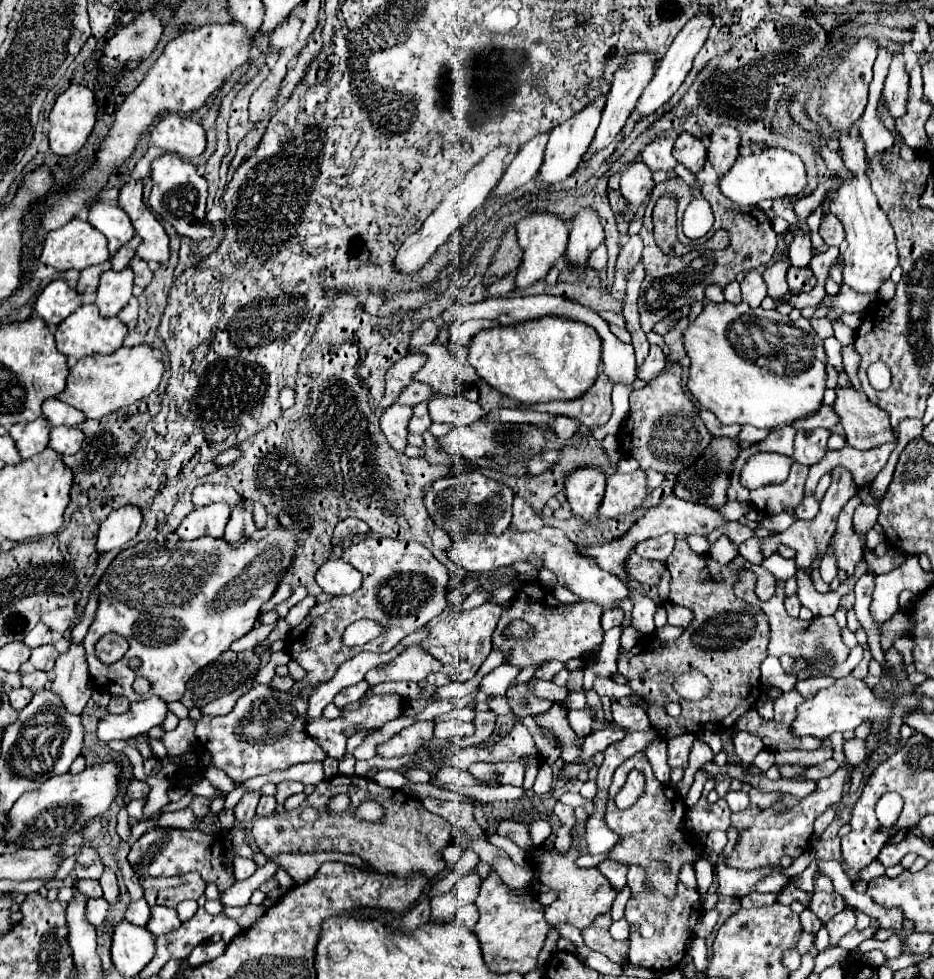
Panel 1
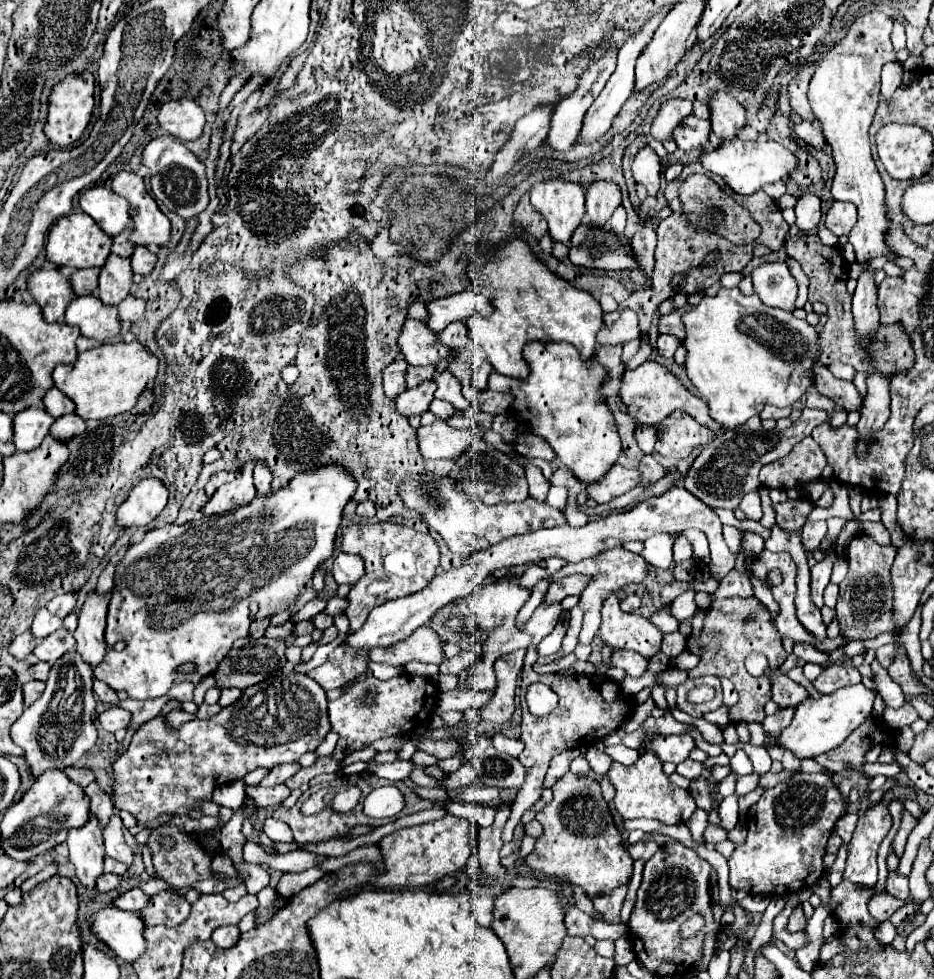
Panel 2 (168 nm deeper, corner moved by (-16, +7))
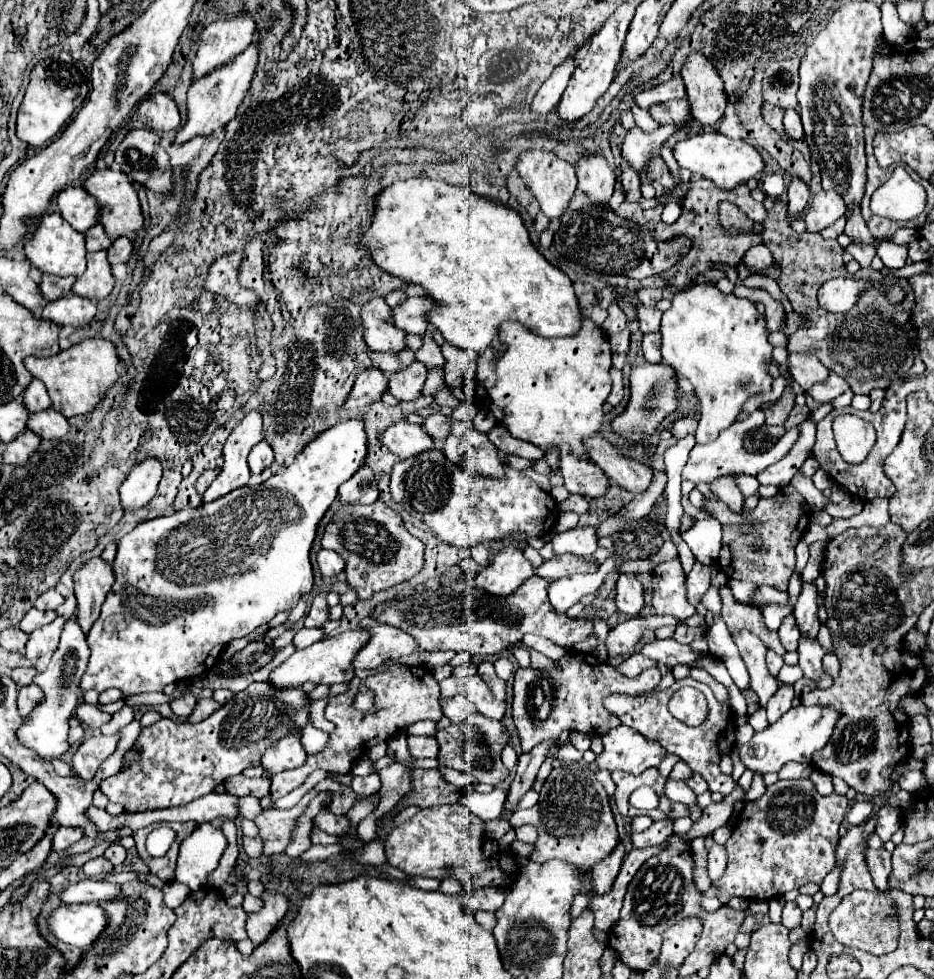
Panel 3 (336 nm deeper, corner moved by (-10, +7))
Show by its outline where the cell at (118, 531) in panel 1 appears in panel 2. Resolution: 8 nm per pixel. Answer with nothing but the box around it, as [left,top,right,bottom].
[118,479,168,525]

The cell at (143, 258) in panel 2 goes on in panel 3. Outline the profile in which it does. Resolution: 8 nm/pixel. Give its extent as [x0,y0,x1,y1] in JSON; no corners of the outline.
[108,237,134,265]

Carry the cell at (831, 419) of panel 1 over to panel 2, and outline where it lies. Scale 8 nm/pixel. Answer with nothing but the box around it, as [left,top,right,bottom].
[684,409,828,509]

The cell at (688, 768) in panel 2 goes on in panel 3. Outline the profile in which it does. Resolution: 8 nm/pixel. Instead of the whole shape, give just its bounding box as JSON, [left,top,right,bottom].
[686,773,708,795]

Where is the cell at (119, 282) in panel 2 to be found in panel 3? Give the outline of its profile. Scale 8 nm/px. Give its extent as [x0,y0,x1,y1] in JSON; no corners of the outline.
[72,251,114,301]

